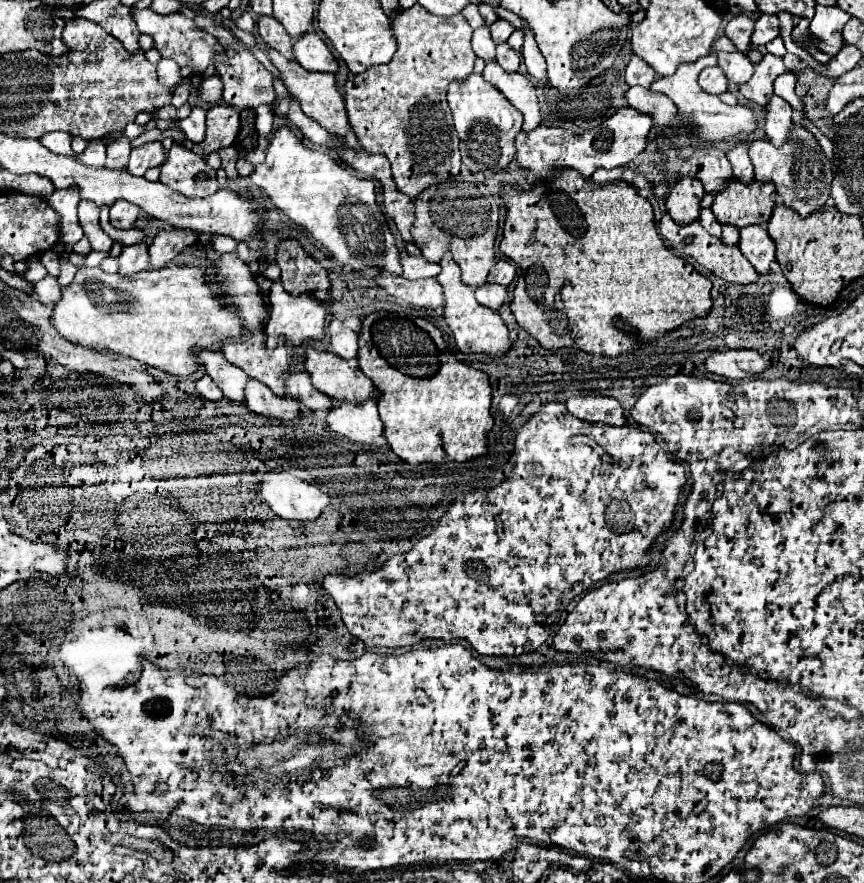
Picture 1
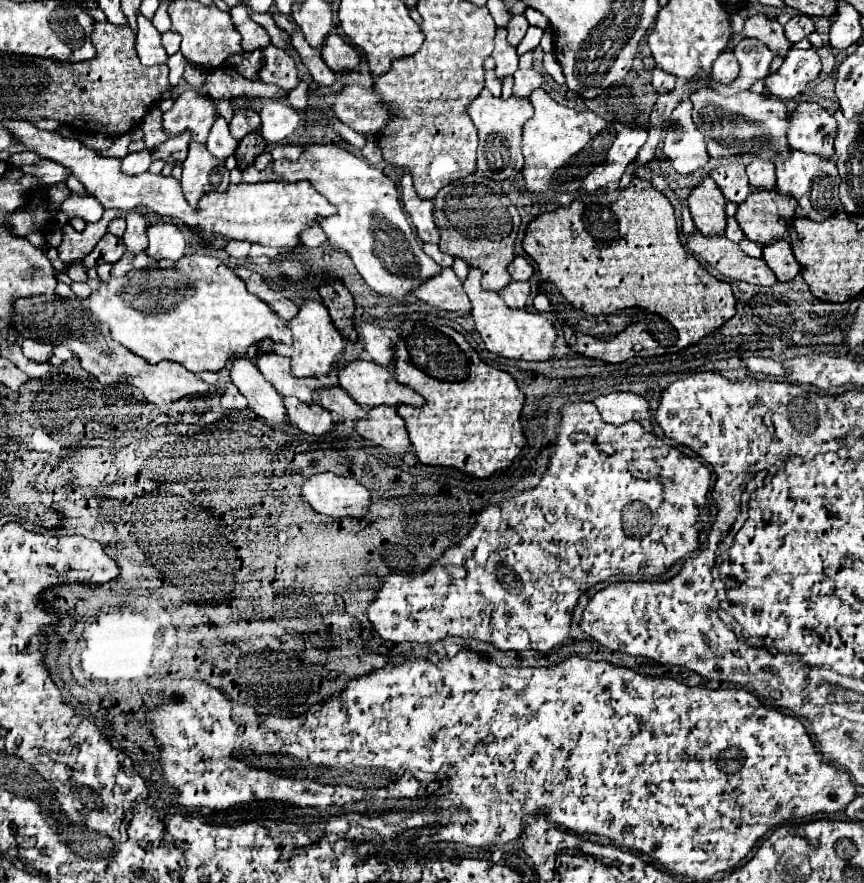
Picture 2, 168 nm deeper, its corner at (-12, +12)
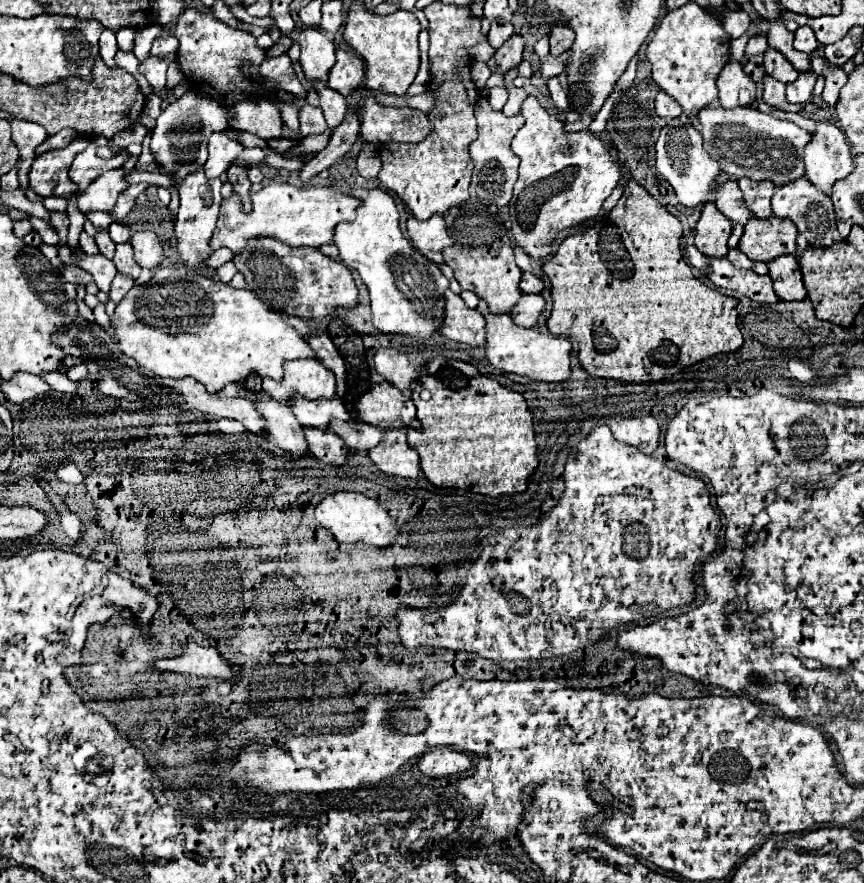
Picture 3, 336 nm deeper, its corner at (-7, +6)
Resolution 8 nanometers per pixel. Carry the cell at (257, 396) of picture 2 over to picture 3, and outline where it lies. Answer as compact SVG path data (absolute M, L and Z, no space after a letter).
M254 400L256 410L264 416L266 428L264 432L276 442L278 448L288 450L296 456L304 456L308 452L308 444L302 434L302 426L292 414L292 410L286 404L280 404L278 400Z

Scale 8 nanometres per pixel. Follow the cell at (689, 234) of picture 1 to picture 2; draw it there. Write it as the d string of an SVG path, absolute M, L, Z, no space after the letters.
M695 232L687 238L685 246L691 254L701 256L711 268L715 268L727 280L743 280L747 284L761 286L773 286L777 282L775 274L763 260L747 256L735 242L727 240L725 236L705 238L699 232Z

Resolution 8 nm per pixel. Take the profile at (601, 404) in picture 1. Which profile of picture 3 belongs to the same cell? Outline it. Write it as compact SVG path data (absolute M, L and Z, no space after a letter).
M628 416L612 420L610 430L616 440L642 448L644 454L652 454L658 446L660 428L652 416Z

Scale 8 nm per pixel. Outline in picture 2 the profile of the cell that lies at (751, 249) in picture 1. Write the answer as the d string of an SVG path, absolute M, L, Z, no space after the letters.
M787 240L767 246L763 250L763 258L769 264L769 268L775 272L779 282L791 282L801 272L801 264L795 260L791 244Z

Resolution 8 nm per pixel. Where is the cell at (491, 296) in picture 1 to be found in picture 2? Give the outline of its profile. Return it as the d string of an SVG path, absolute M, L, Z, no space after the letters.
M511 282L503 292L501 292L501 298L507 302L509 308L525 308L527 306L527 300L529 300L529 294L531 294L531 286L529 282Z

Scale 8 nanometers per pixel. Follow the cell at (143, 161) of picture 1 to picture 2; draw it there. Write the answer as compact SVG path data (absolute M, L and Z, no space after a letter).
M141 150L135 154L127 154L121 160L121 172L127 176L135 176L135 174L143 174L147 172L147 168L151 166L151 150Z

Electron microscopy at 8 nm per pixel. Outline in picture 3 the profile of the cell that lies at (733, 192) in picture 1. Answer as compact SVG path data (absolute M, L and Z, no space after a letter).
M752 216L744 226L744 234L738 242L738 250L744 252L750 260L770 262L780 254L796 252L796 236L798 230L792 220L780 220L770 216L768 220L760 220Z

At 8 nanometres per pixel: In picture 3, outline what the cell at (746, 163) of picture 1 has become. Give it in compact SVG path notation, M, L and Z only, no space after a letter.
M740 178L738 184L744 194L744 202L754 216L758 216L758 218L772 216L772 208L770 208L770 198L774 194L772 182L768 182L768 180L754 182L750 178Z

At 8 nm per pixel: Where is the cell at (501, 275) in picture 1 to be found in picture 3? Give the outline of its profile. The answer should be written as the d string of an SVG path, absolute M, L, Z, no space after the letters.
M524 272L522 274L522 280L520 280L520 290L522 292L532 292L532 294L540 294L544 288L542 280L530 272Z

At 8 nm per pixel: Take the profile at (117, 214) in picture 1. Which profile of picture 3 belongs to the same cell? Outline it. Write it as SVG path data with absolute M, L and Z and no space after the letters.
M130 242L116 244L116 254L114 254L112 262L116 264L118 272L122 272L122 274L130 274L132 278L138 278L138 274L140 274L140 266L132 260L132 244L130 244Z

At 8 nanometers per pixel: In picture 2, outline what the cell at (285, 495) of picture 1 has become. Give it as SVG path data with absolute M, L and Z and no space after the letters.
M331 472L311 476L303 484L303 496L313 510L333 518L363 518L371 506L371 496L365 486Z

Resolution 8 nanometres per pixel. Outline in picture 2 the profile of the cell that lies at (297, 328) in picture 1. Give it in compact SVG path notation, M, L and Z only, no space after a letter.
M313 300L299 304L299 314L297 314L297 318L293 318L289 322L289 328L293 330L293 346L276 343L273 352L291 358L291 374L293 376L299 376L299 378L327 376L339 362L339 356L345 346L339 330L333 326L333 322L327 314L327 308L321 302L313 302Z

